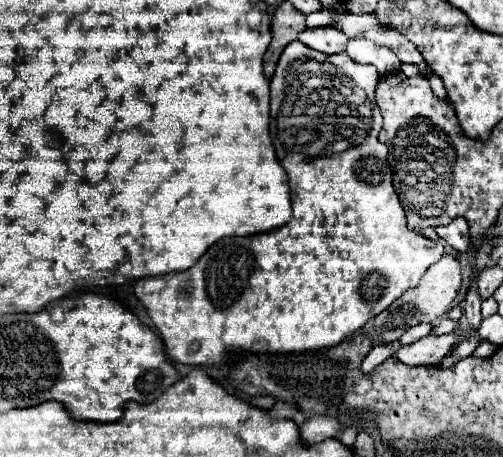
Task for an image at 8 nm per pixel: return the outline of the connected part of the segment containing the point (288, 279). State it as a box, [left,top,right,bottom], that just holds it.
[135,40,443,366]

